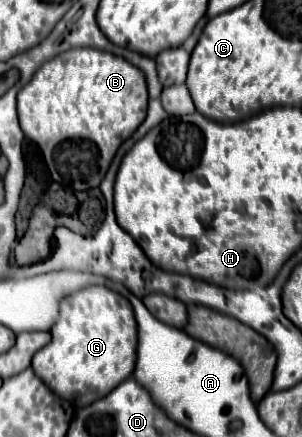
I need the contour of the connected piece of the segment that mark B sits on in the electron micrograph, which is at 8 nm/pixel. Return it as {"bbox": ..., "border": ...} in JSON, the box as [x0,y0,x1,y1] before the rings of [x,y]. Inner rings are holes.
{"bbox":[18,47,148,191],"border":[[[92,47],[70,49],[46,61],[34,73],[30,83],[24,85],[18,93],[18,117],[24,135],[40,147],[52,179],[72,191],[86,191],[100,185],[118,147],[144,121],[146,109],[148,109],[148,89],[144,73],[138,71],[138,67],[134,67],[132,63],[128,63],[124,57]]]}

